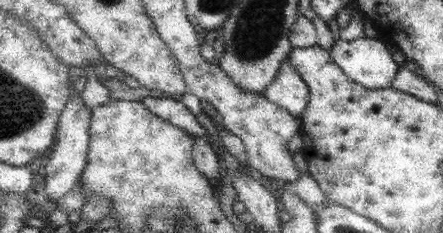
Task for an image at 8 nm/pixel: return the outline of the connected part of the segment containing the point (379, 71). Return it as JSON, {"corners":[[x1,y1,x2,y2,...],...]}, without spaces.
{"corners":[[382,39,336,40,328,55,354,83,366,89,390,88,399,71]]}

